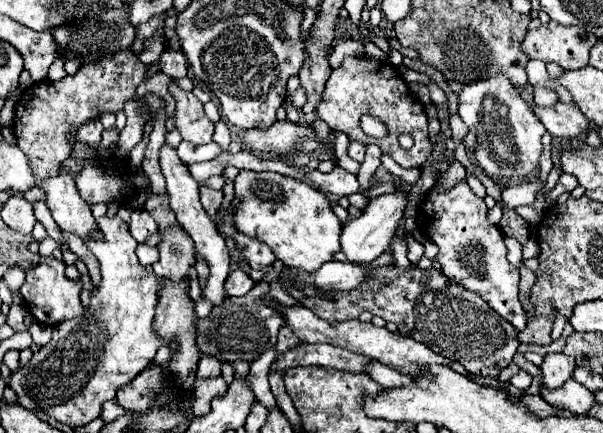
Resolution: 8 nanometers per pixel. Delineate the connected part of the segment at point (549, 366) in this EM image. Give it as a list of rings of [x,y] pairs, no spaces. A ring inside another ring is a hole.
[[[546,354],[544,362],[540,364],[540,372],[542,372],[542,388],[554,390],[560,388],[566,380],[572,378],[576,364],[570,356],[566,354]]]

